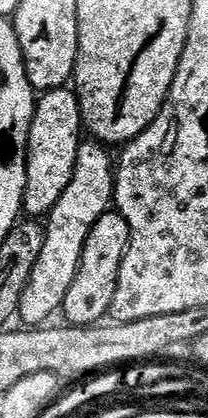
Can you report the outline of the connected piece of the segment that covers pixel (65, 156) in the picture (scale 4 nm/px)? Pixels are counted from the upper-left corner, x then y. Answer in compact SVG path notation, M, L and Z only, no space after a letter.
M71 87L55 88L37 99L28 139L28 177L24 191L24 212L29 217L47 217L55 203L62 198L75 172L75 162L82 143L80 132L80 100Z

